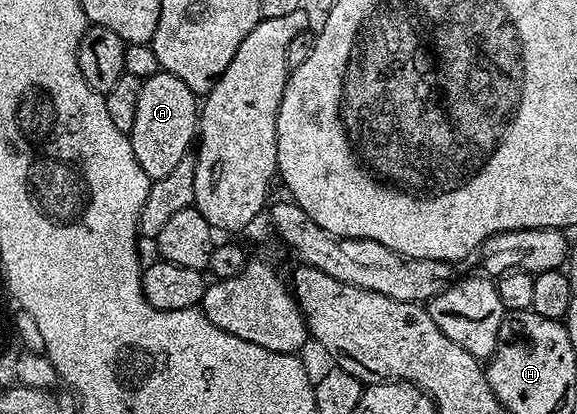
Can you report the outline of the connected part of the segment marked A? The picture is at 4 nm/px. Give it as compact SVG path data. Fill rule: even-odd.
M163 70L147 77L140 85L138 110L134 112L134 126L130 133L134 158L149 180L166 178L184 156L189 155L191 146L198 136L198 96L174 74Z

